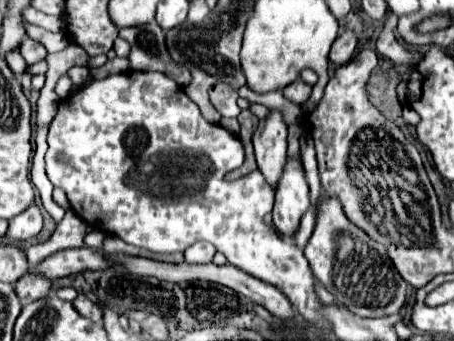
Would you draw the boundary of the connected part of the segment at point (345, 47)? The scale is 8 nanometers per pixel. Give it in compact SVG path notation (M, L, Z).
M347 31L343 35L339 35L331 47L331 53L329 53L329 61L333 65L345 65L353 53L355 53L355 47L357 47L357 35L353 31Z

